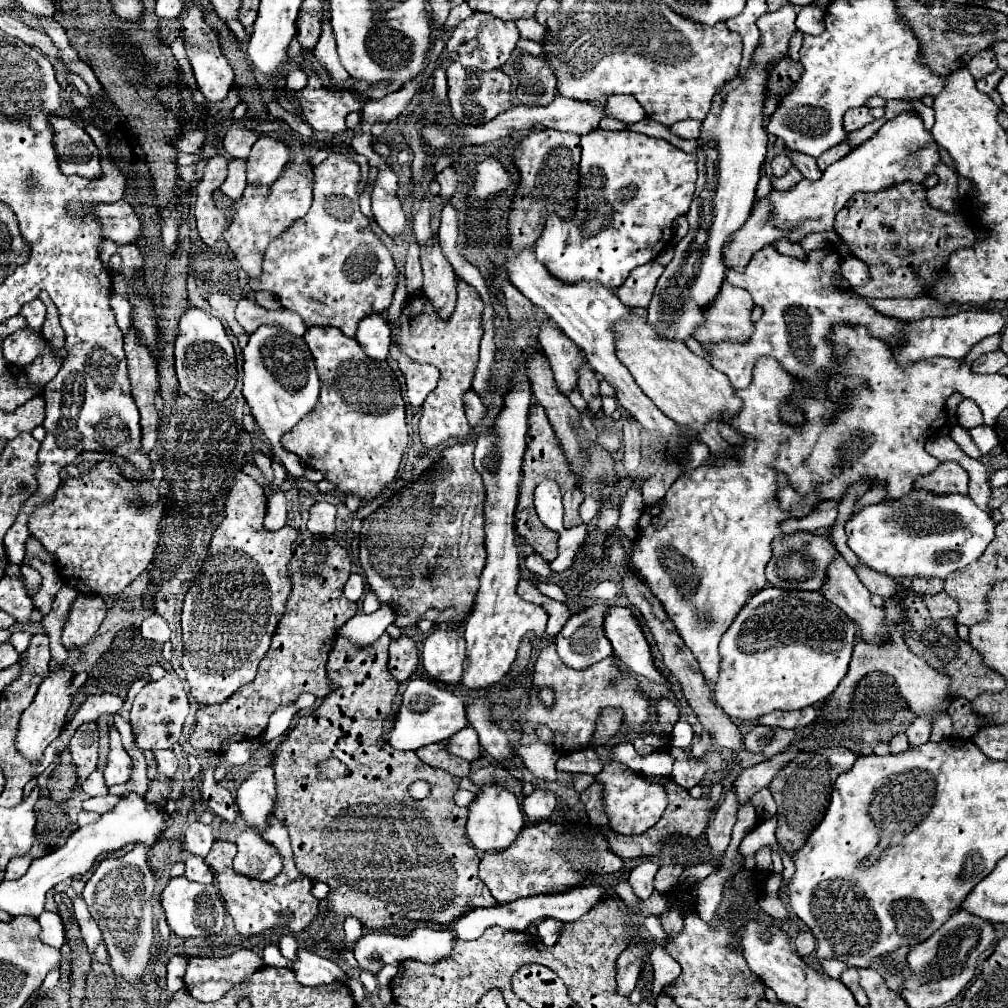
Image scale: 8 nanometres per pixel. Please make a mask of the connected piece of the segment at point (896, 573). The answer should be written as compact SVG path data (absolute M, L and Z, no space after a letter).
M913 488L911 494L905 498L887 498L879 504L863 508L858 514L851 516L845 526L847 532L847 546L861 558L865 566L875 572L887 574L891 578L941 578L945 580L955 570L971 564L977 560L987 544L995 536L995 522L993 518L977 508L969 494L933 494L929 490Z

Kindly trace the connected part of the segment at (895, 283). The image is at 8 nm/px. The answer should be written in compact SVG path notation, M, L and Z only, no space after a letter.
M903 182L893 188L871 192L871 194L855 194L845 208L835 218L835 232L847 242L849 250L861 258L871 270L869 288L859 288L857 292L867 298L921 298L929 296L931 288L941 280L947 270L949 254L959 248L969 248L975 244L975 236L971 226L965 222L963 214L947 214L931 208L925 202L925 186Z

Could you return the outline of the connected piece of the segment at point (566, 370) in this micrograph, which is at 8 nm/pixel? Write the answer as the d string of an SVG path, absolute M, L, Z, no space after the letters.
M551 322L541 324L539 342L553 370L557 388L563 396L569 398L569 394L577 388L579 370L585 366L587 360L583 358L581 350L565 334L561 334L561 330L551 326Z

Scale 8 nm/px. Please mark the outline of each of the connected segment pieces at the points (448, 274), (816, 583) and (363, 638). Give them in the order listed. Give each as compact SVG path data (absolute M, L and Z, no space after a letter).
M433 236L427 244L419 244L421 266L423 266L423 294L441 314L451 314L455 294L455 274L447 258L443 256L439 238Z
M797 530L795 534L783 534L773 540L773 556L767 562L767 580L771 586L783 590L821 590L825 584L825 572L829 562L839 554L829 536L817 536L813 532Z
M383 606L369 616L357 614L339 628L339 636L353 642L353 646L357 646L357 648L365 648L365 646L375 644L379 640L379 636L385 634L385 630L393 622L393 618L395 618L395 614L389 606Z

